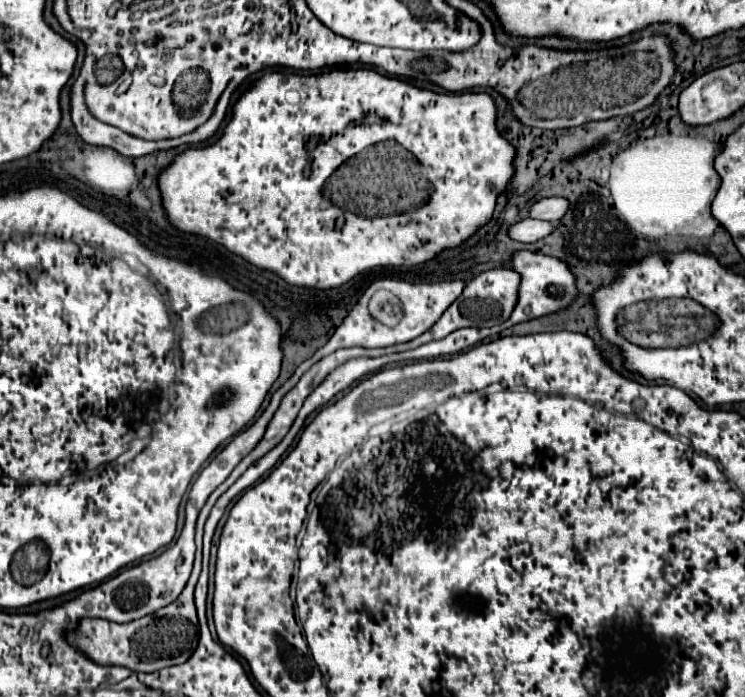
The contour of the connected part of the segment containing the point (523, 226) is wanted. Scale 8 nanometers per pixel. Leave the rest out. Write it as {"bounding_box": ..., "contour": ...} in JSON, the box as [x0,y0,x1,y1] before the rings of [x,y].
{"bounding_box":[510,219,554,243],"contour":[[[522,219],[510,229],[510,237],[522,243],[536,243],[544,239],[544,235],[550,235],[554,231],[554,223],[538,221],[538,219]]]}

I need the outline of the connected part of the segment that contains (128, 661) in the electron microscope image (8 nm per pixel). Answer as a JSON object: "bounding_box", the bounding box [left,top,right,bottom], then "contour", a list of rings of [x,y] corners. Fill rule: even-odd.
{"bounding_box":[66,581,198,673],"contour":[[[188,581],[176,601],[162,607],[160,611],[146,615],[130,623],[114,623],[106,619],[80,619],[72,631],[66,631],[66,641],[86,655],[90,661],[108,667],[126,667],[132,671],[152,673],[164,667],[184,663],[198,645],[198,619],[194,607],[196,581]],[[142,643],[142,645],[136,645]]]}

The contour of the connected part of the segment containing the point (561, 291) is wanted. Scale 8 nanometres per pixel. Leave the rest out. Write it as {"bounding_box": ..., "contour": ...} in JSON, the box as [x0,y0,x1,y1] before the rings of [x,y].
{"bounding_box":[492,251,578,335],"contour":[[[520,251],[514,255],[510,267],[514,267],[522,275],[518,303],[516,303],[512,317],[506,323],[494,327],[492,335],[500,333],[516,323],[522,323],[522,321],[530,321],[530,319],[538,319],[544,315],[564,311],[578,299],[578,287],[576,287],[574,273],[570,271],[570,267],[566,267],[566,263],[562,263],[562,259],[554,259],[550,255],[540,255],[540,253],[530,253],[530,251]]]}

